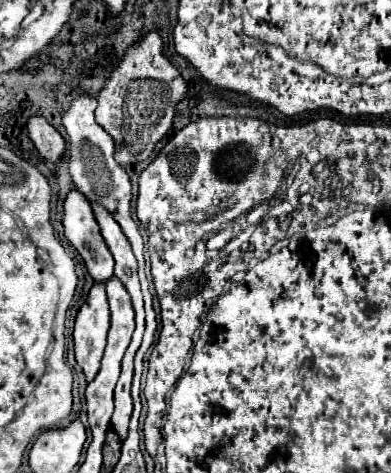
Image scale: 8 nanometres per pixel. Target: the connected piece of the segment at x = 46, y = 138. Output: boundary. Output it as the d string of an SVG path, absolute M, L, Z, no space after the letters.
M43 116L29 118L27 130L29 130L29 138L33 140L39 156L47 164L53 164L53 166L59 164L63 154L65 154L65 140L63 140L63 136Z

